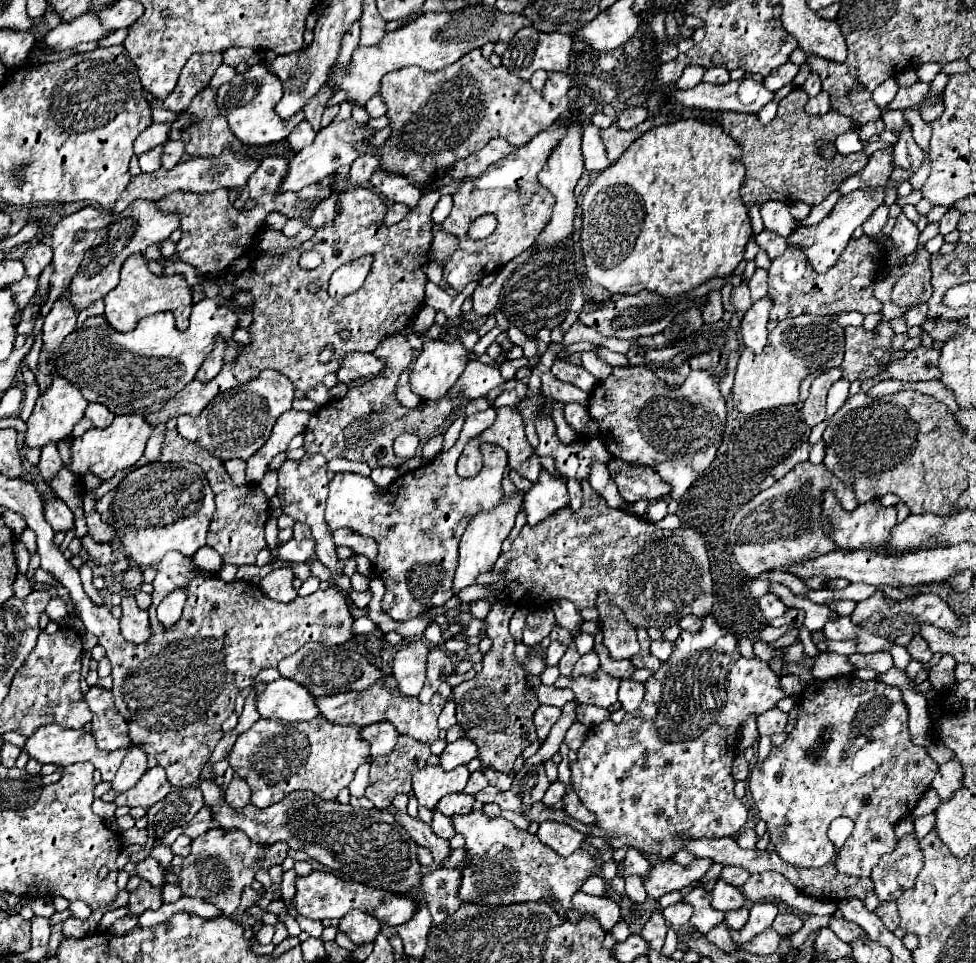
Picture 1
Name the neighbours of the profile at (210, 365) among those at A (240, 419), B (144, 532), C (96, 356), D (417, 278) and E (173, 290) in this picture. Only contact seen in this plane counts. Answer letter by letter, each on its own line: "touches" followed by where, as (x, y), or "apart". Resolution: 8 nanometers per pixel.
A: apart
B: apart
C: touches (209, 353)
D: touches (211, 379)
E: apart

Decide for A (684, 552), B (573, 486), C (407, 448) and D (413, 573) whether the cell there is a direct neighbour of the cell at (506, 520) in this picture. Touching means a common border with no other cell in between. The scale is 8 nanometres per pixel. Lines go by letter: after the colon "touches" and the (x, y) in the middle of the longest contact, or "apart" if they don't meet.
A: touches (496, 560)
B: apart
C: apart
D: touches (460, 538)

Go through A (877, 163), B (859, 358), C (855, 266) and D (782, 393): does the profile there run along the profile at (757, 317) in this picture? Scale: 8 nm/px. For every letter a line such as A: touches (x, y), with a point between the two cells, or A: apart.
A: apart
B: apart
C: touches (771, 306)
D: touches (762, 348)

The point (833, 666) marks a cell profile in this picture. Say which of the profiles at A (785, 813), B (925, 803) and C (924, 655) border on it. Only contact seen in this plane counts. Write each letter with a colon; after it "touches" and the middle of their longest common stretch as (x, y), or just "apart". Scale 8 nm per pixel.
A: touches (834, 677)
B: apart
C: apart

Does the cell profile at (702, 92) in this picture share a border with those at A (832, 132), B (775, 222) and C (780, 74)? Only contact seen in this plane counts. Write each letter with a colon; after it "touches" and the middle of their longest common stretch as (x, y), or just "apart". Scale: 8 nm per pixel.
A: touches (739, 111)
B: apart
C: touches (769, 89)

